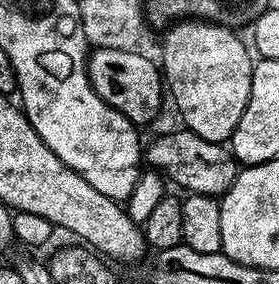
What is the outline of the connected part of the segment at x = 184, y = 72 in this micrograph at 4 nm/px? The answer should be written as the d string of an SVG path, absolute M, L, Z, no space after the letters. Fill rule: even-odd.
M184 19L171 24L161 37L160 68L169 93L171 90L174 94L173 107L189 131L213 144L229 141L236 122L240 122L240 114L244 114L244 106L248 106L248 94L252 90L255 61L250 60L252 52L247 41L245 44L238 35L235 29L224 25Z

